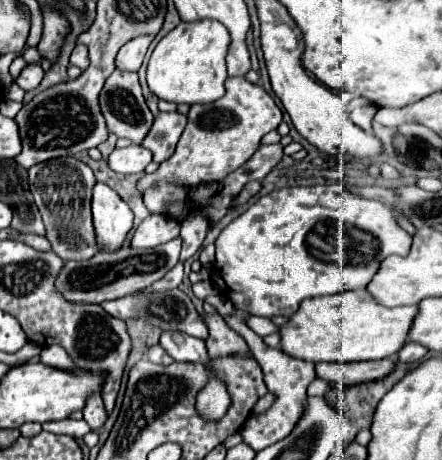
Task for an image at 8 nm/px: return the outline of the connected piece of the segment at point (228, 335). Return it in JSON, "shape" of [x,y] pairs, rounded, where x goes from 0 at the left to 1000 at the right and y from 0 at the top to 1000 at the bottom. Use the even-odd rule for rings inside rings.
{"shape":[[[466,685],[466,702],[475,715],[475,728],[466,737],[466,754],[471,754],[471,772],[480,780],[493,776],[520,776],[520,772],[538,772],[538,776],[557,776],[557,767],[566,767],[557,741],[525,720],[498,685]]]}

